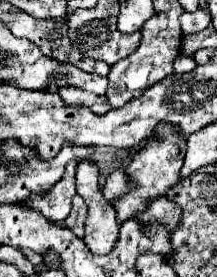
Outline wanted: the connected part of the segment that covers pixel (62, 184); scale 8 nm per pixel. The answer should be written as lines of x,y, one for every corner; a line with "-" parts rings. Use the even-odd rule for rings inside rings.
71,163
61,181
49,187
49,191
41,195
29,195
23,205
39,211
47,221
63,221
71,213
71,197
75,195
75,165
77,163

